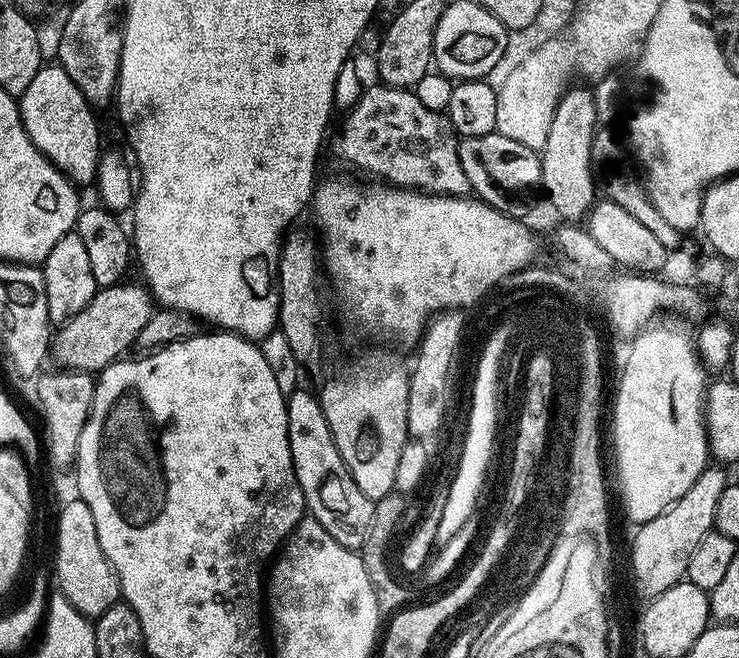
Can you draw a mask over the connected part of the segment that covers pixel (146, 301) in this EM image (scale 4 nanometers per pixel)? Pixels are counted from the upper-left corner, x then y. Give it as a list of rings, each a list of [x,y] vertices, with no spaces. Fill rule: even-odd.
[[[121,282],[100,288],[83,310],[70,318],[70,322],[59,325],[51,341],[51,359],[56,359],[60,363],[57,365],[64,370],[99,374],[106,365],[121,359],[128,347],[136,344],[142,326],[150,322],[153,311],[152,293],[143,283]]]

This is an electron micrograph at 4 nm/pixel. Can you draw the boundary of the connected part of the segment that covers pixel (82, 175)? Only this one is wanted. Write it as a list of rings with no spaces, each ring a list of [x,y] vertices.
[[[42,66],[38,74],[34,74],[30,86],[26,86],[24,93],[18,97],[18,103],[24,129],[26,134],[30,134],[30,142],[34,142],[36,149],[73,184],[91,185],[95,181],[102,153],[100,124],[96,121],[97,113],[86,102],[82,90],[70,82],[70,74],[59,66]]]

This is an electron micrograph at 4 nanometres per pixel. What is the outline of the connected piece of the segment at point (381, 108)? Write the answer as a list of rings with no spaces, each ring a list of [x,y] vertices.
[[[377,83],[376,88],[365,87],[360,101],[347,109],[344,125],[336,136],[332,148],[344,164],[369,172],[369,177],[387,182],[398,188],[411,188],[430,192],[433,196],[467,196],[472,192],[466,173],[462,171],[460,157],[461,137],[456,135],[454,126],[443,112],[435,112],[418,102],[415,91],[406,88],[392,88],[389,84]]]

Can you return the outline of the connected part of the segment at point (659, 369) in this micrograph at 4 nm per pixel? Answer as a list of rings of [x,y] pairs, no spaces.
[[[660,318],[643,329],[633,339],[633,354],[628,359],[624,371],[618,376],[620,385],[616,388],[616,409],[612,412],[612,444],[616,447],[616,476],[620,479],[620,492],[624,495],[624,512],[636,526],[650,522],[650,518],[658,518],[658,514],[662,514],[670,505],[678,502],[678,498],[682,498],[682,494],[686,494],[686,490],[690,490],[690,486],[698,482],[698,474],[702,474],[710,464],[708,429],[704,426],[704,397],[708,391],[710,376],[697,355],[693,333],[688,333],[689,325],[679,322],[684,323],[676,318]]]

